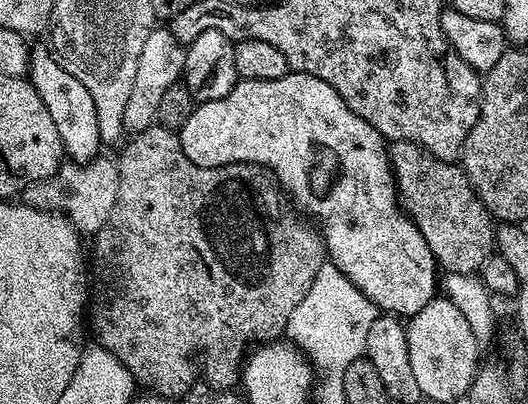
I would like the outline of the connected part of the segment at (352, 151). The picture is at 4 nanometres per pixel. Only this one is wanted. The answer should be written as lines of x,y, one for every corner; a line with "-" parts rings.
290,70
282,78
274,78
270,82
237,79
230,94
226,94
222,99
197,103
192,109
190,118
186,118
184,125
178,129
178,135
186,158
190,158
190,162
194,162
198,166
213,168
223,164
261,164
263,168
267,168
269,172
273,173
280,181
281,188
290,197
291,203
305,217
311,218
318,225
318,231
324,238
327,259
335,264
338,270
342,270
342,274
346,274
346,278
350,278
350,282
354,282
381,313
410,318
414,314
418,314
418,310
422,310
431,300
437,299
438,276
436,280
436,272
438,273
438,265
426,238
420,233
420,228
414,226
412,219
400,207
400,201
396,195
396,180
392,177
392,164
388,161
389,145
377,128
370,126
370,122
358,118
358,114
354,114
354,110
350,110
350,106
346,106
346,102
342,102
338,90
334,90
334,86
322,82
322,78
314,78
305,72

